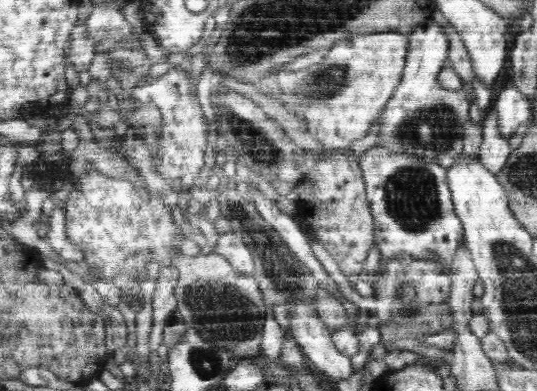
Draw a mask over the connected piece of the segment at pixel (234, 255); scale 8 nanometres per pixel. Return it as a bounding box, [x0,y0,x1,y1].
[215,229,255,275]

